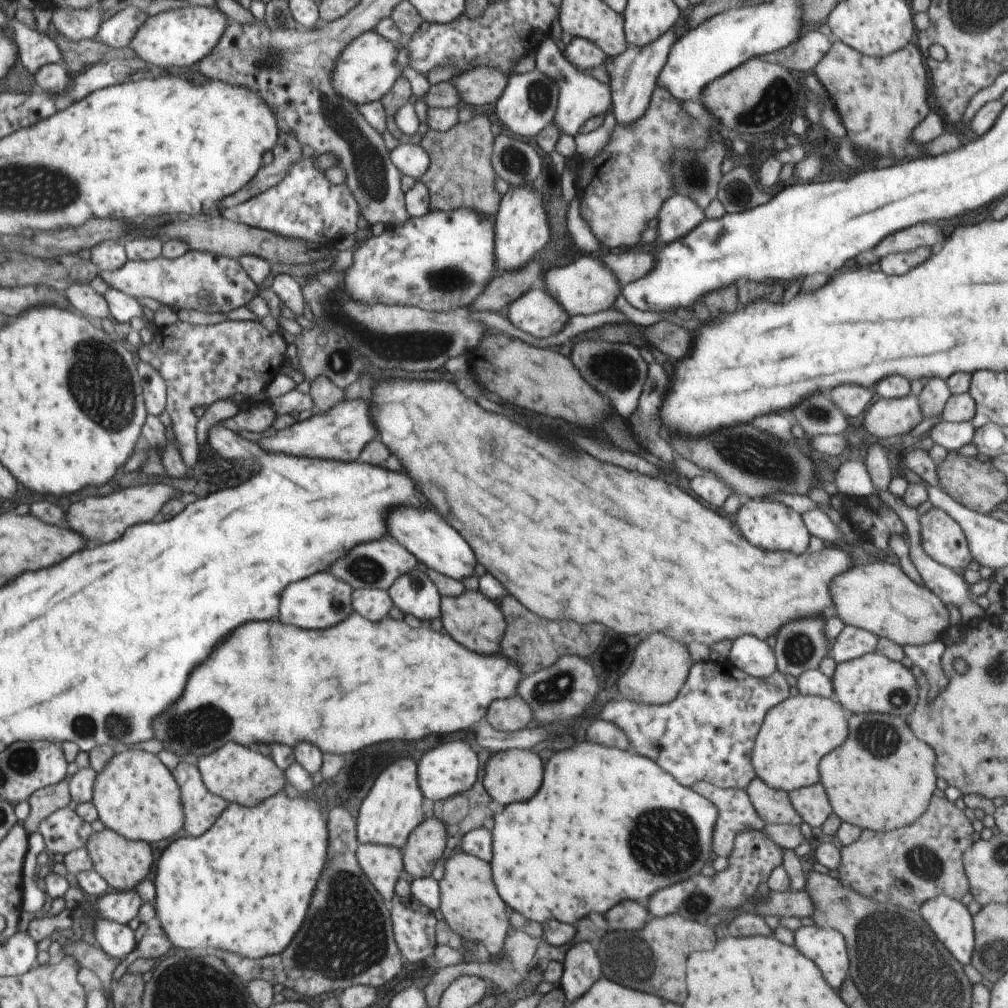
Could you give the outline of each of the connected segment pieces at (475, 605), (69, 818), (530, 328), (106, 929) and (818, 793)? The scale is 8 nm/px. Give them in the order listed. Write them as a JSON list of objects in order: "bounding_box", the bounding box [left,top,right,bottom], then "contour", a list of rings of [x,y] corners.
[{"bounding_box":[441,590,506,654],"contour":[[[464,590],[464,594],[450,598],[441,597],[441,619],[445,632],[448,632],[454,642],[460,642],[468,650],[476,650],[476,654],[496,654],[501,650],[500,640],[506,632],[506,622],[501,606],[498,602],[484,596],[484,592],[477,590]]]},{"bounding_box":[40,808,93,854],"contour":[[[62,808],[50,814],[40,826],[46,844],[45,851],[50,854],[64,854],[83,848],[93,834],[91,824],[87,824],[72,810]]]},{"bounding_box":[508,285,570,338],"contour":[[[539,285],[530,288],[528,292],[522,294],[520,298],[514,300],[508,306],[508,319],[516,328],[526,334],[531,334],[536,338],[548,338],[548,336],[562,332],[570,317],[566,314],[566,310],[552,296],[546,294],[544,287]]]},{"bounding_box":[93,921,138,959],"contour":[[[96,921],[93,928],[98,944],[112,958],[122,959],[138,946],[135,932],[128,925],[115,921]]]},{"bounding_box":[790,782,833,828],"contour":[[[818,782],[810,787],[800,788],[790,793],[790,802],[796,808],[804,823],[811,828],[820,828],[833,813],[826,790]]]}]

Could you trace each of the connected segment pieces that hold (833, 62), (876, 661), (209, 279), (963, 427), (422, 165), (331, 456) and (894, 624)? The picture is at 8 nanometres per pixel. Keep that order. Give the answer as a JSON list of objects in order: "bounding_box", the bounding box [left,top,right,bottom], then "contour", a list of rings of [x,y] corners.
[{"bounding_box":[812,39,930,160],"contour":[[[832,39],[830,50],[816,64],[812,74],[818,77],[822,87],[834,100],[836,110],[842,118],[844,128],[846,128],[846,134],[858,152],[874,154],[876,158],[894,156],[896,160],[916,160],[916,158],[926,156],[924,146],[916,144],[912,140],[912,132],[914,132],[916,124],[920,124],[930,112],[928,110],[930,106],[928,106],[927,66],[918,45],[915,46],[908,42],[904,48],[900,48],[897,52],[892,52],[887,56],[874,57],[861,54],[840,40]]]},{"bounding_box":[832,651,918,719],"contour":[[[874,651],[837,664],[832,686],[836,692],[836,701],[847,714],[878,712],[905,719],[918,706],[918,680],[914,677],[913,669],[906,662],[895,662]]]},{"bounding_box":[98,250,258,315],"contour":[[[200,250],[188,251],[179,258],[160,256],[154,260],[127,260],[122,268],[114,272],[99,270],[98,276],[110,288],[123,291],[135,298],[152,298],[175,313],[181,310],[198,310],[227,315],[231,310],[249,304],[258,292],[255,280],[244,271],[238,259]]]},{"bounding_box":[930,420,976,451],"contour":[[[938,420],[938,424],[932,426],[930,438],[935,444],[940,444],[947,451],[961,449],[963,446],[970,444],[976,434],[976,426],[969,422],[945,422]]]},{"bounding_box":[390,144,429,180],"contour":[[[399,144],[390,154],[391,162],[401,175],[419,180],[429,168],[428,154],[418,144]]]},{"bounding_box":[256,400,377,462],"contour":[[[344,400],[330,408],[326,414],[316,414],[309,420],[295,422],[289,428],[276,430],[274,436],[256,441],[260,450],[268,454],[284,454],[284,456],[300,456],[300,458],[322,458],[322,460],[336,460],[336,462],[356,462],[362,450],[377,438],[376,428],[370,418],[368,400]]]},{"bounding_box":[830,560,950,646],"contour":[[[894,560],[854,564],[830,582],[830,596],[834,614],[845,625],[868,630],[898,646],[922,646],[943,640],[950,627],[950,612],[942,600],[925,586],[910,580]]]}]

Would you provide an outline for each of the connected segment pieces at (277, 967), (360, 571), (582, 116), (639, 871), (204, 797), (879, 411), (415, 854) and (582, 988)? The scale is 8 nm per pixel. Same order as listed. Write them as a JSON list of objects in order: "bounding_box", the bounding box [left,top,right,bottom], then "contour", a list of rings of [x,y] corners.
[{"bounding_box":[240,806,404,997],"contour":[[[334,806],[328,814],[328,862],[316,884],[310,914],[284,952],[274,958],[252,960],[252,974],[240,976],[244,983],[263,979],[315,997],[324,992],[345,990],[353,985],[378,988],[398,975],[404,959],[396,944],[391,920],[391,902],[386,902],[357,862],[357,816]]]},{"bounding_box":[330,538,418,590],"contour":[[[386,538],[380,542],[356,546],[350,554],[346,554],[338,562],[334,562],[330,572],[342,582],[346,582],[352,589],[378,588],[378,590],[389,590],[396,578],[412,572],[417,566],[418,560],[403,545],[392,538]]]},{"bounding_box":[536,36,612,138],"contour":[[[550,36],[540,42],[536,50],[536,64],[540,71],[550,71],[553,80],[556,80],[560,94],[558,96],[556,113],[552,124],[560,130],[560,134],[570,135],[575,138],[579,134],[580,128],[589,121],[590,118],[598,114],[607,114],[611,111],[612,100],[611,90],[608,85],[602,84],[591,75],[577,70],[566,58]]]},{"bounding_box":[490,739,718,925],"contour":[[[586,739],[577,743],[578,748],[570,748],[570,750],[558,750],[548,760],[544,770],[544,784],[540,788],[540,792],[528,800],[528,802],[512,802],[508,806],[504,805],[504,810],[499,814],[493,815],[494,828],[492,834],[492,860],[490,860],[490,870],[496,890],[502,898],[502,901],[513,908],[515,914],[525,917],[527,920],[545,923],[548,920],[556,920],[560,923],[574,925],[576,920],[584,918],[590,912],[598,912],[604,914],[608,912],[612,906],[618,904],[618,900],[646,900],[648,896],[652,896],[652,892],[678,884],[686,878],[692,878],[696,874],[702,872],[702,868],[713,862],[714,854],[712,852],[712,832],[716,826],[716,818],[718,818],[718,810],[716,806],[697,794],[691,788],[681,786],[676,778],[673,778],[668,772],[661,769],[653,761],[637,754],[633,750],[621,750],[594,742],[588,742]]]},{"bounding_box":[176,760,230,837],"contour":[[[181,760],[176,770],[176,783],[184,790],[184,806],[188,806],[188,826],[184,829],[190,837],[198,837],[212,827],[218,816],[230,803],[212,792],[203,782],[199,768]]]},{"bounding_box":[862,392,924,440],"contour":[[[910,392],[902,398],[880,399],[873,403],[867,408],[862,425],[866,430],[865,436],[886,440],[912,432],[922,420],[924,416],[918,395]]]},{"bounding_box":[401,816,447,878],"contour":[[[432,816],[422,820],[401,852],[404,870],[414,878],[429,878],[447,844],[446,824]]]},{"bounding_box":[560,942,602,1004],"contour":[[[582,942],[572,946],[566,952],[560,980],[567,1004],[587,993],[602,976],[600,959],[591,944]]]}]

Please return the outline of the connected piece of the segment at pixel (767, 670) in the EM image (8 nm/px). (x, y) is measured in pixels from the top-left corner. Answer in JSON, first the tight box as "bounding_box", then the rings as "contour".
{"bounding_box":[727,634,778,679],"contour":[[[752,634],[740,636],[733,641],[727,662],[754,678],[764,679],[778,671],[775,648]]]}

